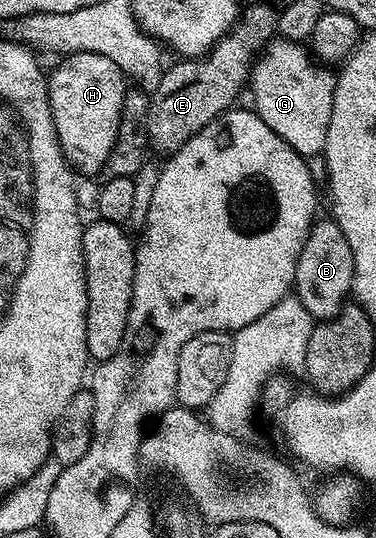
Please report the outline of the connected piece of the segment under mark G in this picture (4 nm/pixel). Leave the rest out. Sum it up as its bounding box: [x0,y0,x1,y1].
[248,38,335,158]

